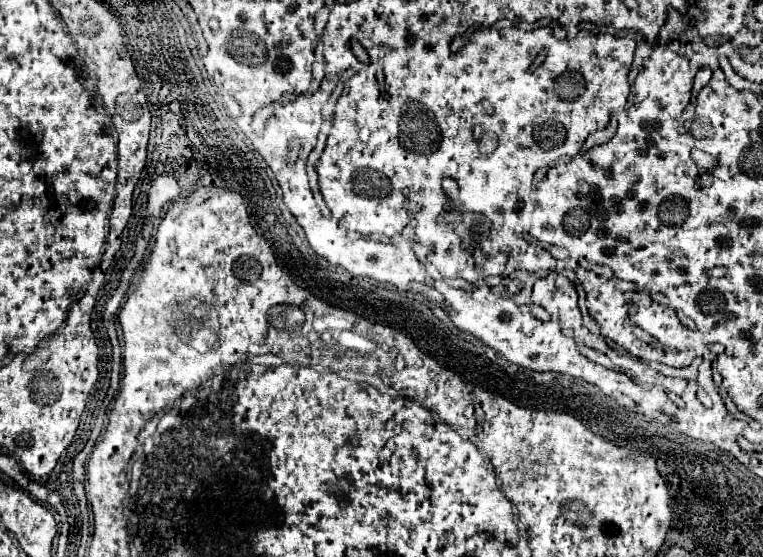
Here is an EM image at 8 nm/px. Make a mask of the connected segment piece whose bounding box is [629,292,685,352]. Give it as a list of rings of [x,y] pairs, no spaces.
[[[634,292],[629,298],[637,305],[637,312],[630,319],[634,325],[646,330],[661,344],[685,351],[685,326],[672,308],[663,308],[648,294]]]

